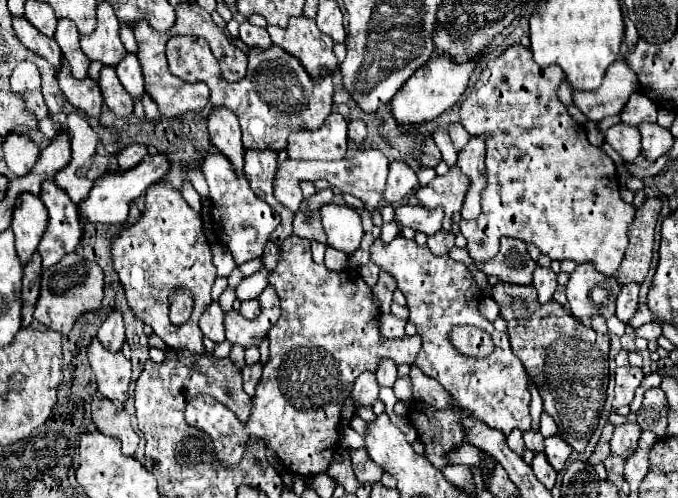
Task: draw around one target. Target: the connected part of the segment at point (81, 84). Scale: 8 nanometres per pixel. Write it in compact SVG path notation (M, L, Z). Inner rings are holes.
M65 58L61 60L61 68L57 72L57 78L59 78L59 86L65 94L65 98L73 106L85 110L85 114L89 114L93 118L99 118L103 98L101 98L101 92L99 92L99 84L95 80L91 80L91 78L85 78L85 80L73 78Z

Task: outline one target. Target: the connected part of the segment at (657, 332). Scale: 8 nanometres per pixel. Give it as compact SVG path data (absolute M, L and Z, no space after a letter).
M643 324L633 330L637 338L645 338L647 342L657 342L661 338L661 326L657 324Z

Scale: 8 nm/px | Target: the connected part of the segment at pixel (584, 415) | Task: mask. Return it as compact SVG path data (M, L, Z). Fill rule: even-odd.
M497 282L491 296L497 300L501 316L507 320L513 354L523 362L527 374L541 388L545 412L557 422L559 434L567 444L577 452L585 450L607 398L603 382L609 376L609 334L597 334L591 326L583 326L555 300L539 304L537 290L533 286ZM559 416L563 416L563 420L559 420Z

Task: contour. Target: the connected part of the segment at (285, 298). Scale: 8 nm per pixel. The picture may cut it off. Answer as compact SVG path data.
M289 236L281 244L281 250L283 256L269 276L269 284L281 298L281 316L267 334L271 342L269 360L263 364L263 376L257 382L249 420L241 424L227 406L211 396L193 398L185 410L185 420L211 436L217 458L225 464L237 464L243 456L247 438L255 436L263 438L267 448L271 448L293 474L313 476L325 472L333 460L341 406L343 400L351 394L355 378L363 370L375 372L379 358L391 358L395 364L413 364L417 352L421 350L421 338L415 334L397 338L397 344L383 344L383 336L379 334L379 310L371 302L371 288L365 284L357 270L345 268L341 272L333 272L325 264L313 262L311 242L299 236Z

